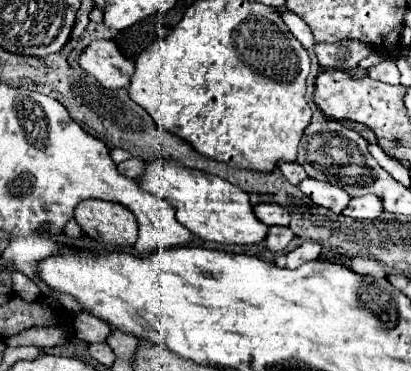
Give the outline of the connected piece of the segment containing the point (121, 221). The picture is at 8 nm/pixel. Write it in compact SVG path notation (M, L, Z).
M85 200L75 208L81 230L109 246L133 246L137 240L135 216L122 204L104 200Z

